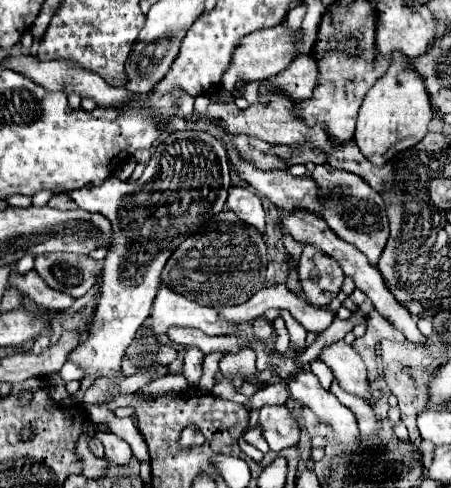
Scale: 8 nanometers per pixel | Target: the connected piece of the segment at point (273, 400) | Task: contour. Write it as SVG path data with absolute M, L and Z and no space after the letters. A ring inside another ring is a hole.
M280 380L280 382L274 382L274 384L266 384L262 386L260 390L256 390L248 402L244 404L246 410L260 410L262 406L266 404L284 404L288 400L288 390L286 390L286 380Z

